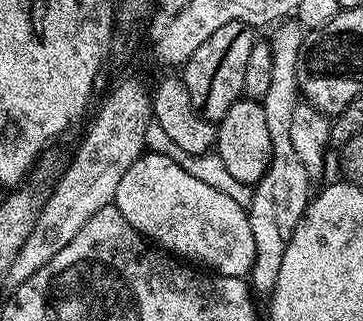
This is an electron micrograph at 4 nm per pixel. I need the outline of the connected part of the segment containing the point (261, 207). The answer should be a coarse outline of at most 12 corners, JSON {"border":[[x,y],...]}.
{"border":[[295,22],[270,37],[273,75],[261,101],[271,161],[247,214],[256,293],[275,289],[285,246],[309,203],[289,138],[301,103]]}

